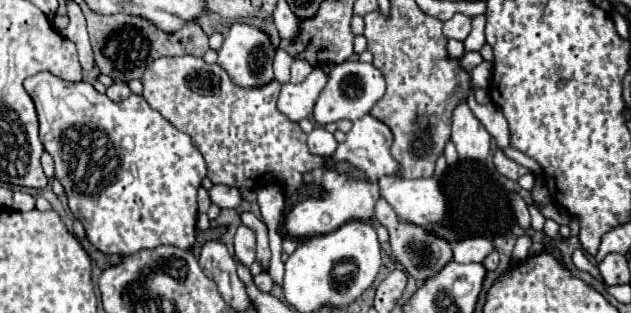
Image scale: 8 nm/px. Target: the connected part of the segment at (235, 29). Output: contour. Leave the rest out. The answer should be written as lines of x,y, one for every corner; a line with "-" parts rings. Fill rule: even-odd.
235,22
229,30
229,34
223,40
223,46
219,50
219,64
229,72
231,80
237,86
243,88
255,88
261,84
267,84
273,80
273,58
275,58
275,48
269,40
269,34
253,24
245,22

